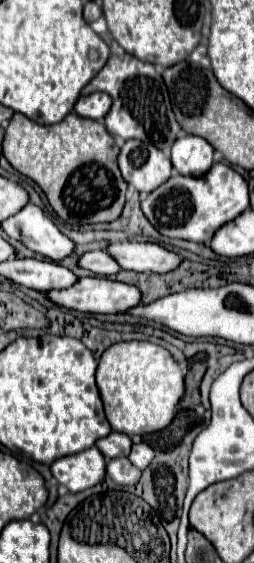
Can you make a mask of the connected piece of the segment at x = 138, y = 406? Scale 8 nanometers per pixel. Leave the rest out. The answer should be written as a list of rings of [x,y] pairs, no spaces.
[[[117,342],[99,358],[97,386],[105,404],[105,414],[115,432],[151,434],[167,428],[175,416],[177,402],[185,392],[183,372],[169,350],[151,342]]]

